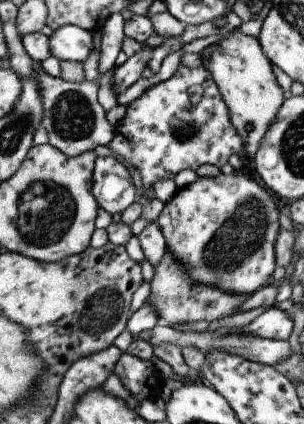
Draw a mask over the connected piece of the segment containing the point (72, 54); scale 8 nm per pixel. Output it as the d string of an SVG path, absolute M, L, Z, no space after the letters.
M77 25L59 27L48 37L50 54L59 60L84 63L93 46L91 31L83 30Z

